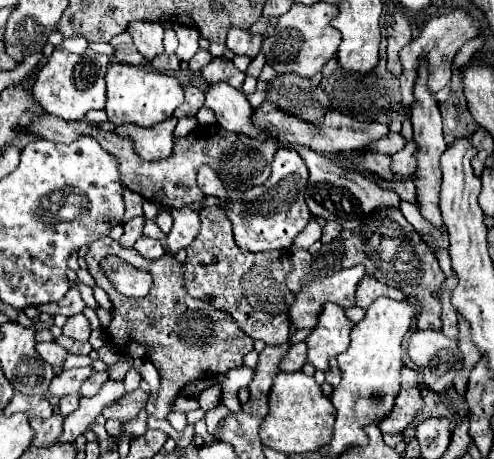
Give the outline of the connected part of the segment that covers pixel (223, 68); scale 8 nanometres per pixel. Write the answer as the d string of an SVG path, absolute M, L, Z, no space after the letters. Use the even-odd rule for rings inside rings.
M214 57L208 65L204 65L202 69L202 75L208 83L218 83L218 81L226 81L230 83L232 87L240 89L242 83L244 83L244 73L236 69L236 65L226 59L226 57Z

